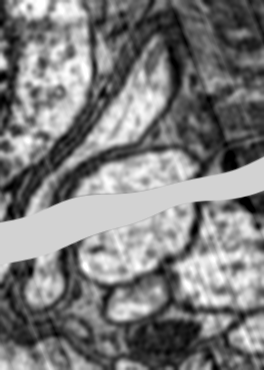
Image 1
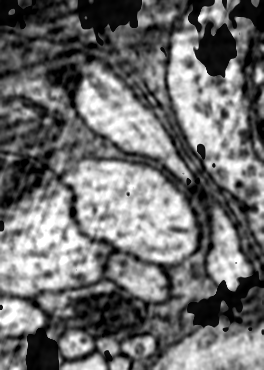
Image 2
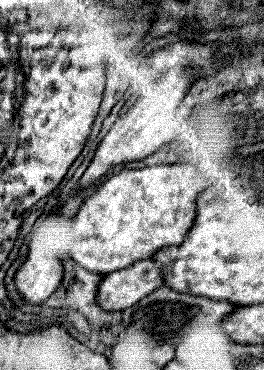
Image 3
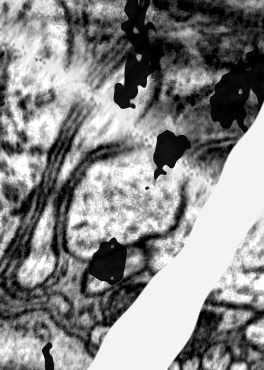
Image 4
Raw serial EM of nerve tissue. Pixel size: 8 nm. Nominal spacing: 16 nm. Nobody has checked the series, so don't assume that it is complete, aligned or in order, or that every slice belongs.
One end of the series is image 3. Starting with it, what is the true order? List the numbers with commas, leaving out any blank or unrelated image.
3, 2, 4, 1

